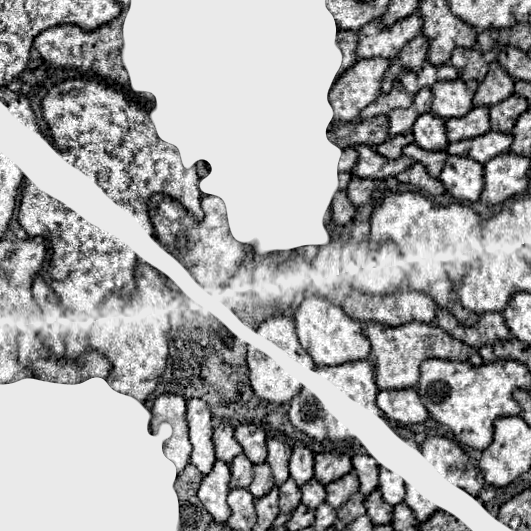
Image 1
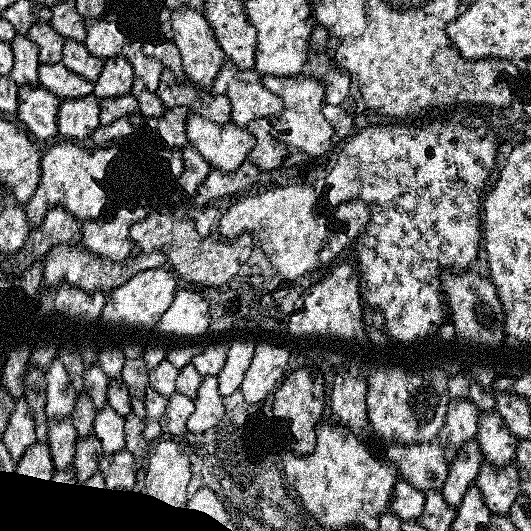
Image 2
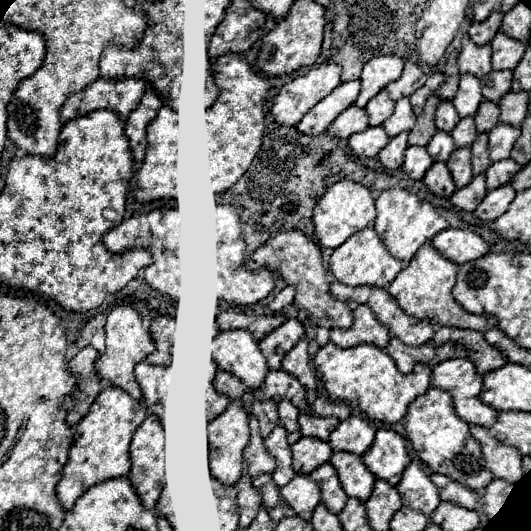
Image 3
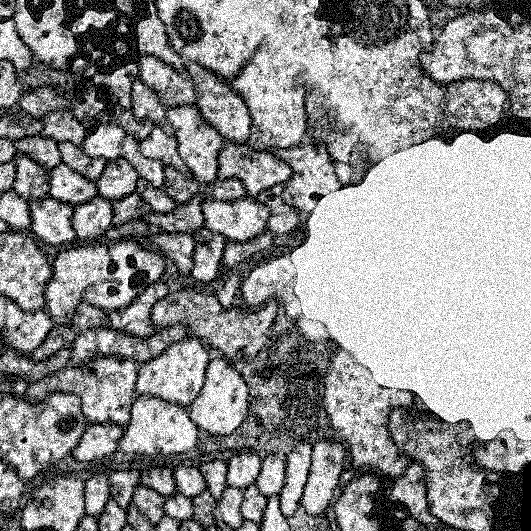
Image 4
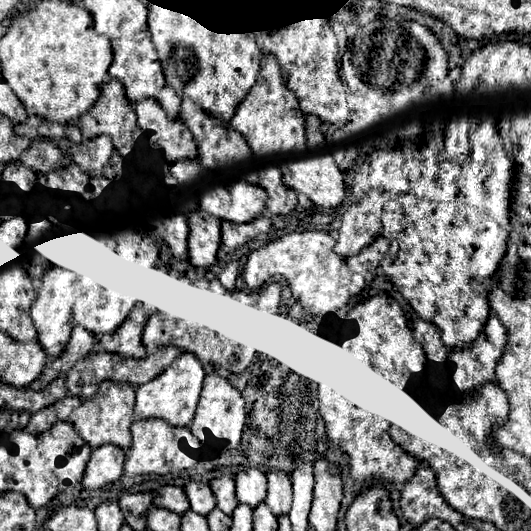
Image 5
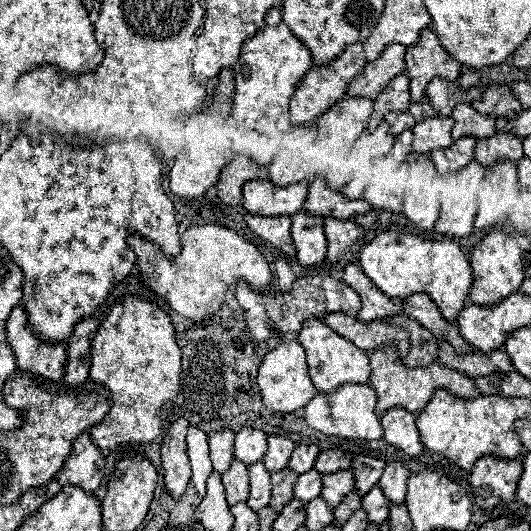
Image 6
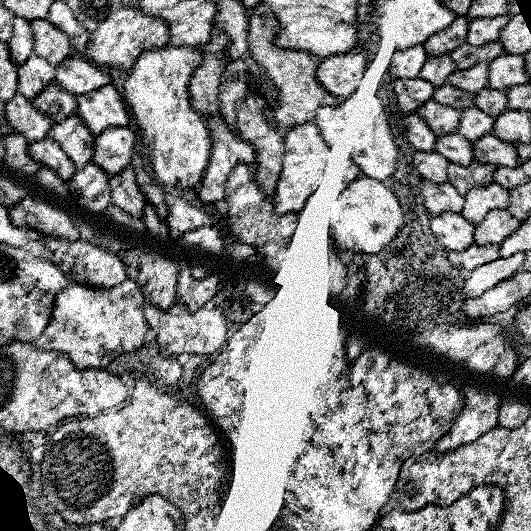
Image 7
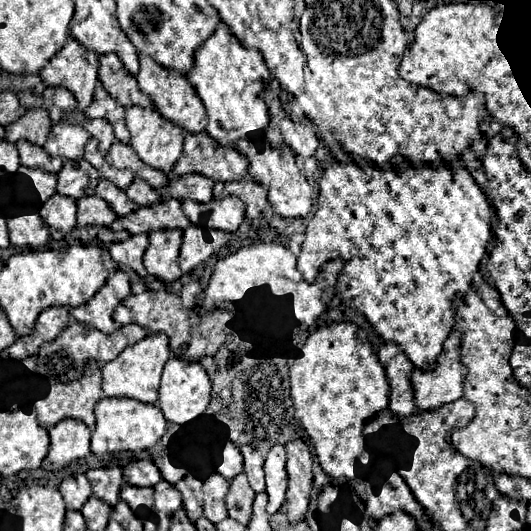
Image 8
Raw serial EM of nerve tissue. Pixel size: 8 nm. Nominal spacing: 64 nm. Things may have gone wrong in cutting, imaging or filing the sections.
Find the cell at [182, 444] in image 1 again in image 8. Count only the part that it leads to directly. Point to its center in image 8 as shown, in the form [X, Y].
[299, 462]

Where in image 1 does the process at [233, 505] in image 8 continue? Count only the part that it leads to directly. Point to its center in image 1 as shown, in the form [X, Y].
[241, 471]

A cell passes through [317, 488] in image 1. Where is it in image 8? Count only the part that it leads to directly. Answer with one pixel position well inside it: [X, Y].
[167, 499]

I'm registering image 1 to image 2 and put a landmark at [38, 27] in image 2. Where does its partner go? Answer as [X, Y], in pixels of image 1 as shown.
[520, 104]

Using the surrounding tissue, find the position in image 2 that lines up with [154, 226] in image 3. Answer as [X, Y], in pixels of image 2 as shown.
[321, 251]

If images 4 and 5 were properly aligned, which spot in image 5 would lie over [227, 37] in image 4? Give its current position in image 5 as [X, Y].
[225, 69]

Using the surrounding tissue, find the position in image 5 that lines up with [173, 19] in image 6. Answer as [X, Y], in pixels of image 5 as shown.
[370, 74]

